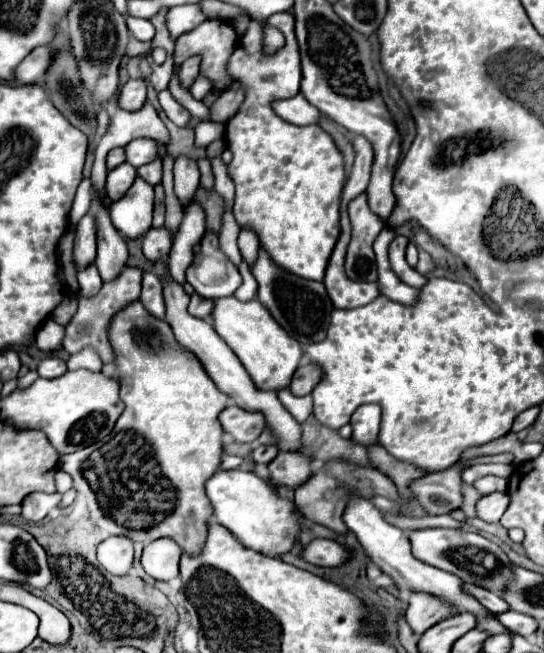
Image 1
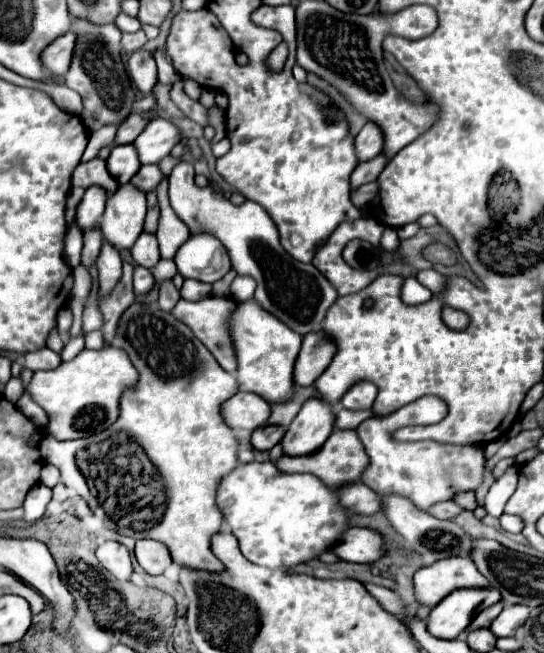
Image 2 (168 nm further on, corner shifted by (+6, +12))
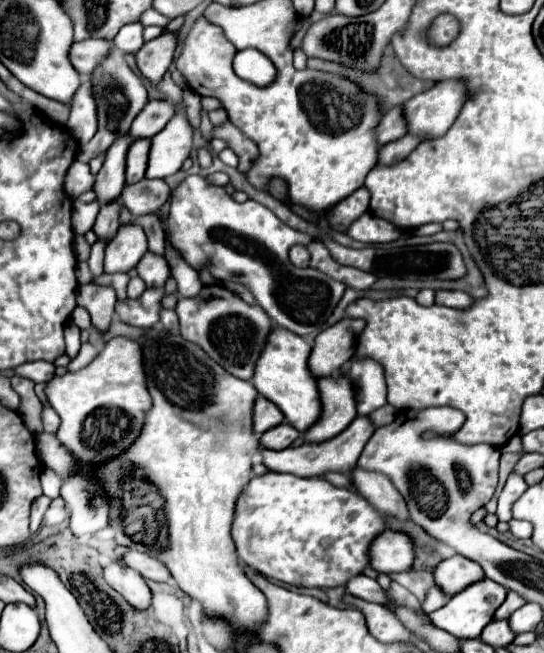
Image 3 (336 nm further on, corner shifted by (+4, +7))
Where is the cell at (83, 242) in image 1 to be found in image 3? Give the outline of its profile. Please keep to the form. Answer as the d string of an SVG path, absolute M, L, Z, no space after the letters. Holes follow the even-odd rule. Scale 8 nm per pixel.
M128 135L120 137L118 141L114 141L114 145L110 145L110 149L106 151L106 161L102 165L102 169L96 175L96 183L94 183L94 193L96 193L96 201L102 203L110 203L116 201L124 189L124 167L126 167L126 151L130 147L132 139Z

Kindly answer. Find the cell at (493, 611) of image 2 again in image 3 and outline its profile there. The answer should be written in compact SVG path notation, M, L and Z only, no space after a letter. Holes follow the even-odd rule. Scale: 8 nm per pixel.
M508 593L506 601L496 609L496 613L494 613L492 619L508 619L508 617L510 617L516 609L520 609L524 603L526 603L526 601L524 601L520 595L516 595L516 593Z

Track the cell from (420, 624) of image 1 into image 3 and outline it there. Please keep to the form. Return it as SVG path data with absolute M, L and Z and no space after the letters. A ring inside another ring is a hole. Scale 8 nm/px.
M462 555L444 559L434 569L434 583L436 583L436 587L440 587L440 591L446 597L456 595L462 589L466 589L468 585L482 581L482 579L484 579L482 567Z

